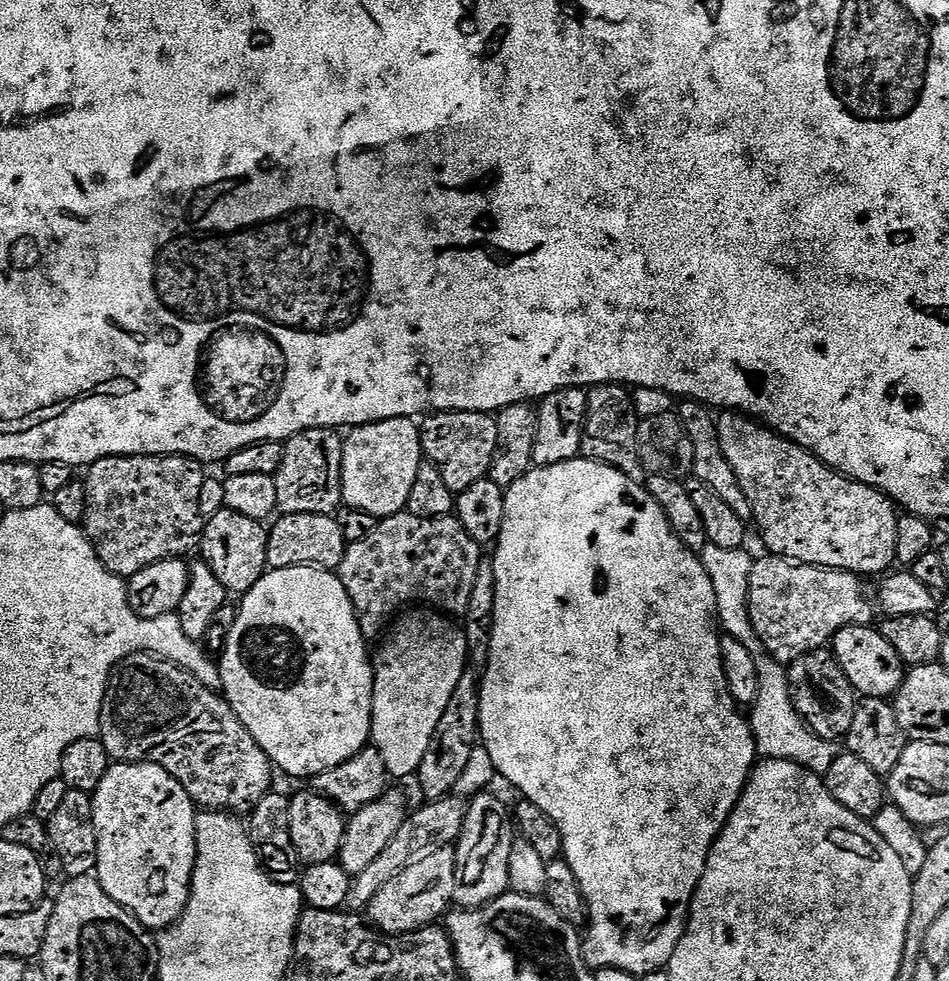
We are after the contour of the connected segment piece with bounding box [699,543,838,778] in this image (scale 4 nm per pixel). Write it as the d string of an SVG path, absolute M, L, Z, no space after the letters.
M708 543L703 552L699 553L699 557L704 563L706 574L710 574L710 586L714 586L716 619L719 627L727 635L738 638L738 642L742 642L742 646L746 646L746 650L754 658L754 666L758 666L758 696L750 705L752 737L756 743L757 753L766 760L789 760L795 764L801 764L806 770L824 778L838 755L837 745L831 740L822 739L817 732L813 732L794 710L790 698L788 669L765 652L750 622L748 595L754 556L751 556L744 548L722 550L722 546Z

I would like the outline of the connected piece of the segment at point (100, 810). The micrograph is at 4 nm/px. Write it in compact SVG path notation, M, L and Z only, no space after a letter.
M113 763L91 793L98 834L95 877L143 928L172 927L186 910L196 869L196 803L157 764Z

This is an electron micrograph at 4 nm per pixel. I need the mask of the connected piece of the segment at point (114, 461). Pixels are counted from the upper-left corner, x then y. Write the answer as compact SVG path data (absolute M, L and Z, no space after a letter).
M107 456L94 462L83 477L85 488L84 535L94 546L102 566L115 576L130 578L154 562L187 557L204 535L206 517L200 513L198 497L206 478L201 461L188 456Z

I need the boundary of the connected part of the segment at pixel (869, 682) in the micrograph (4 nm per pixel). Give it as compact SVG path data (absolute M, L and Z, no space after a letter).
M851 624L838 630L830 641L830 650L836 655L838 666L842 666L842 674L850 678L850 686L854 686L857 697L869 700L888 700L895 697L902 686L906 675L906 665L898 658L898 650L886 642L879 627L866 624Z

